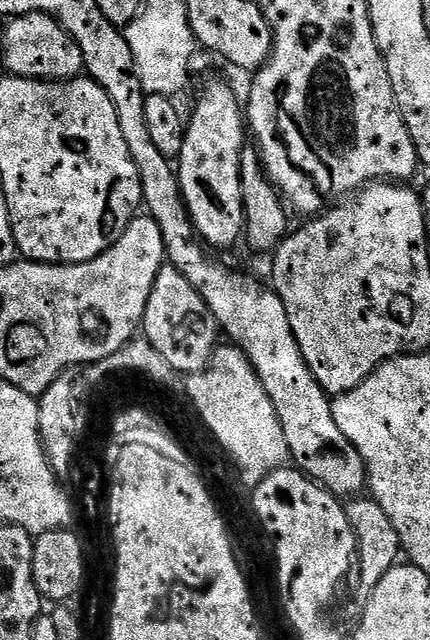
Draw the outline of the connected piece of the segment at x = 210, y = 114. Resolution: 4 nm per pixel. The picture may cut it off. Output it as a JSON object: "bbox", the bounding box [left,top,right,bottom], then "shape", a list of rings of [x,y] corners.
{"bbox":[178,83,246,248],"shape":[[[224,83],[206,84],[186,123],[178,178],[180,194],[184,197],[195,234],[209,248],[228,247],[244,234],[244,198],[240,180],[240,153],[246,146],[244,135],[246,139],[246,115],[241,100],[239,103],[235,93]]]}

